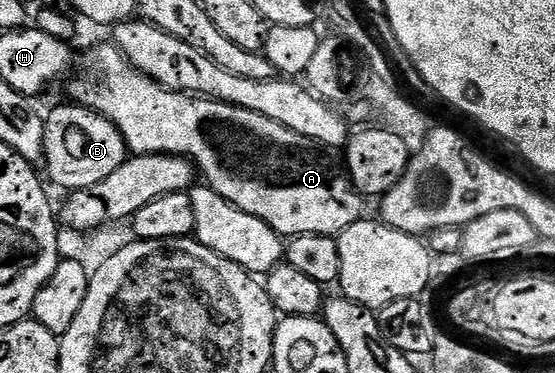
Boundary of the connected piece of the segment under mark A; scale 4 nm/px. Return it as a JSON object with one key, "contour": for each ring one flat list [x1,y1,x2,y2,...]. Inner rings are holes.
{"contour":[[114,44,108,46,99,46,87,58,87,63,83,66,83,71,79,75,76,73,70,79,72,103,86,106,88,110,94,110,95,113,103,118,109,119,113,125,121,132,125,140,128,151,132,155,137,154,176,154,178,158,188,158,190,162,195,163,195,169,201,175,202,181,216,190,226,202,232,202,237,208,265,220,269,228,273,228,281,236,298,236,300,234,326,234,328,236,338,236,345,228,349,228,354,222,360,221,364,217,363,202,364,195,360,194,354,186,351,185,350,177,345,173,344,167,334,158,334,153,329,152,328,147,319,142,309,140,309,136,301,136,301,132,293,132,293,128,285,128,285,124,277,124,277,120,269,120,269,116,261,116,261,112,249,112,249,108,234,106,228,102,218,102,215,98,205,98,189,94,181,90,169,90,165,86,154,82,149,76,145,76,132,64,128,58,120,52,119,47]]}

